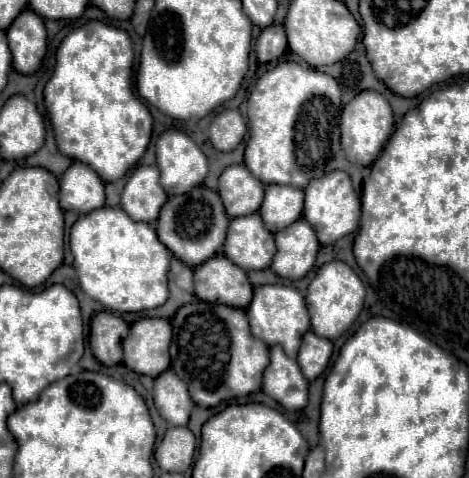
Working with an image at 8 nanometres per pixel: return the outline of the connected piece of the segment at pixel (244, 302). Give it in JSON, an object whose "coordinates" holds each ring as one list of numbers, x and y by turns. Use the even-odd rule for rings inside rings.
{"coordinates":[[217,254,195,268,195,294,205,302,219,302,225,306,247,308,253,286,235,262]]}

